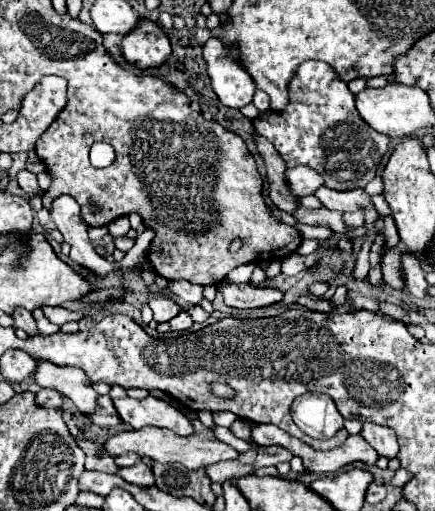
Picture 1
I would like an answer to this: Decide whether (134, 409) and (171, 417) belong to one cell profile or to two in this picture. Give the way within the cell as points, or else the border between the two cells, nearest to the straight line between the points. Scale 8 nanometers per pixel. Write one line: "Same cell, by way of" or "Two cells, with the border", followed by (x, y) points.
Same cell, by way of (153, 415)

